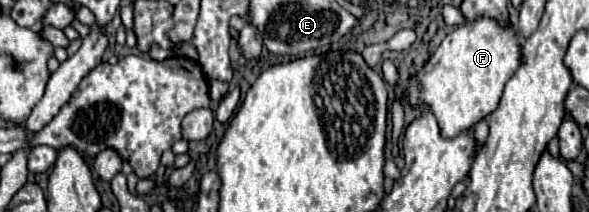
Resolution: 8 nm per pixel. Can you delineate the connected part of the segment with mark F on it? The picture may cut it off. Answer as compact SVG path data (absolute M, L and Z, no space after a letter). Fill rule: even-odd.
M477 18L451 30L435 54L427 60L423 72L409 84L409 102L427 104L439 120L441 136L455 138L489 116L501 98L505 82L521 66L523 52L515 24L501 26L495 18Z

